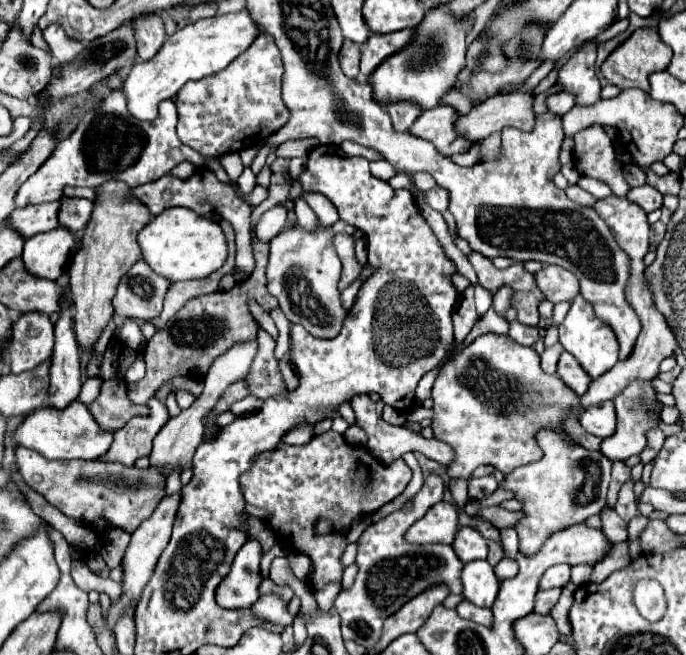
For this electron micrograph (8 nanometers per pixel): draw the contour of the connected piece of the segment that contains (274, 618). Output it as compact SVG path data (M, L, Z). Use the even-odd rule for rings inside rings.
M268 594L268 596L260 596L258 602L250 608L252 614L260 620L266 620L266 622L272 622L272 624L278 624L278 626L290 626L294 616L290 616L286 612L286 602L282 602L278 596L274 594Z

